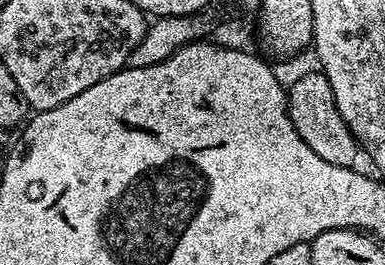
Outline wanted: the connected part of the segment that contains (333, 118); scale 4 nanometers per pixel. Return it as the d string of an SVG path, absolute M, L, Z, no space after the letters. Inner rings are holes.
M312 68L303 74L287 90L287 111L289 120L293 120L293 128L297 128L297 136L321 156L321 160L329 160L329 164L354 167L355 157L361 154L361 147L351 135L350 128L341 120L341 112L337 112L337 100L333 100L333 88L329 88L329 80L318 69Z

